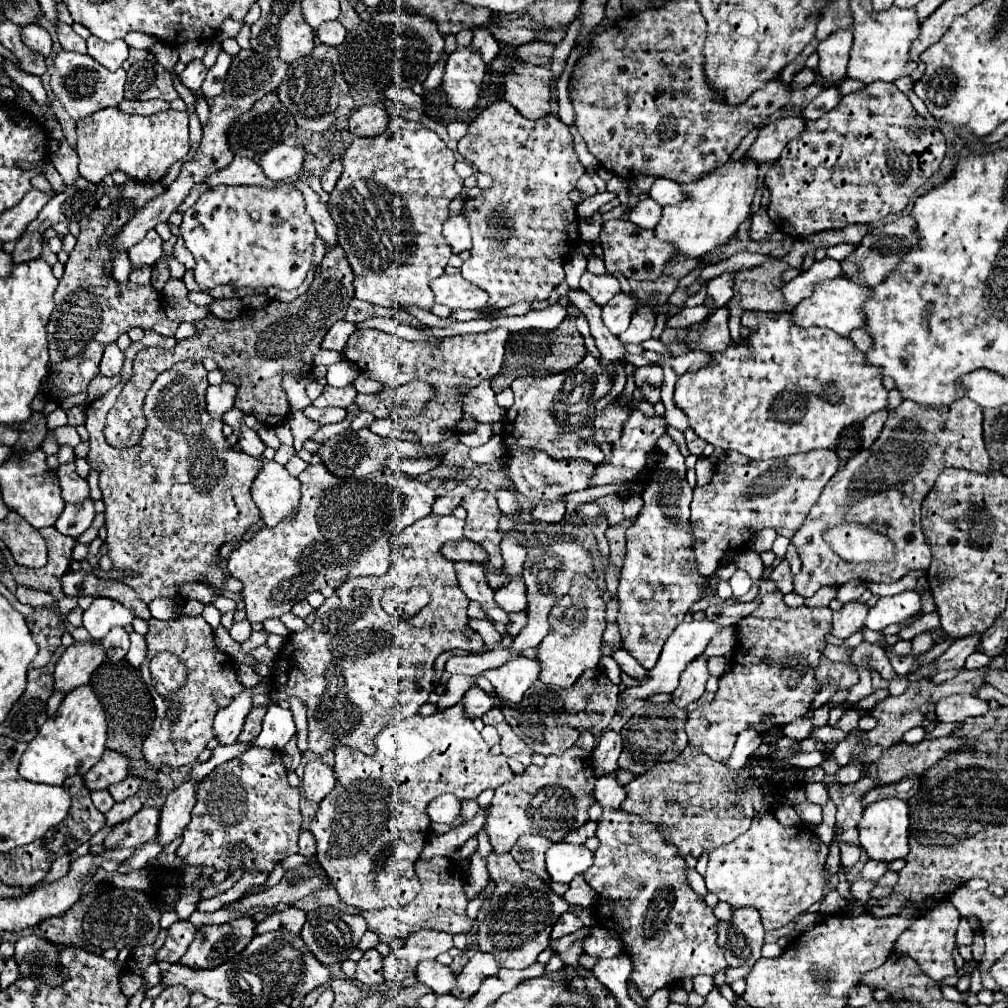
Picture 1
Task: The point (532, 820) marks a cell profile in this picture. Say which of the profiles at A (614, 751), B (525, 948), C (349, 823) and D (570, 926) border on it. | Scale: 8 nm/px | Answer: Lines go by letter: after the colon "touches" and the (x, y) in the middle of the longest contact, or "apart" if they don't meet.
A: touches (592, 763)
B: touches (500, 853)
C: touches (505, 783)
D: apart

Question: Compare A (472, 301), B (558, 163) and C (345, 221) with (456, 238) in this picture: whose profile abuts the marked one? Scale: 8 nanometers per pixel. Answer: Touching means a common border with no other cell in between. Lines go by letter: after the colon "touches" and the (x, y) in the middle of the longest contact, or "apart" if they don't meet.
A: apart
B: touches (469, 228)
C: touches (445, 237)

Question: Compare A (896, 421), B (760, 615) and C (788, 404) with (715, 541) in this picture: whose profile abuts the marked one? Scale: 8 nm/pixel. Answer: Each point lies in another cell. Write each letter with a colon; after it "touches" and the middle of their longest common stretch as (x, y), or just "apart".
A: touches (816, 501)
B: apart
C: touches (777, 458)

